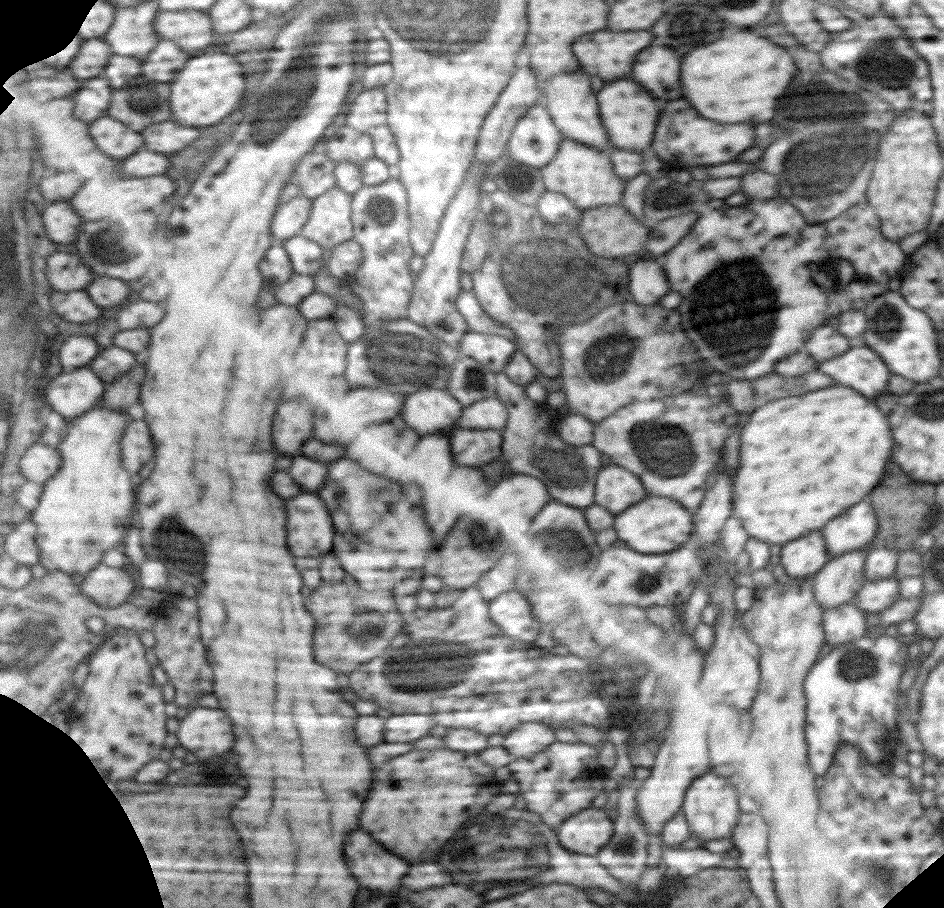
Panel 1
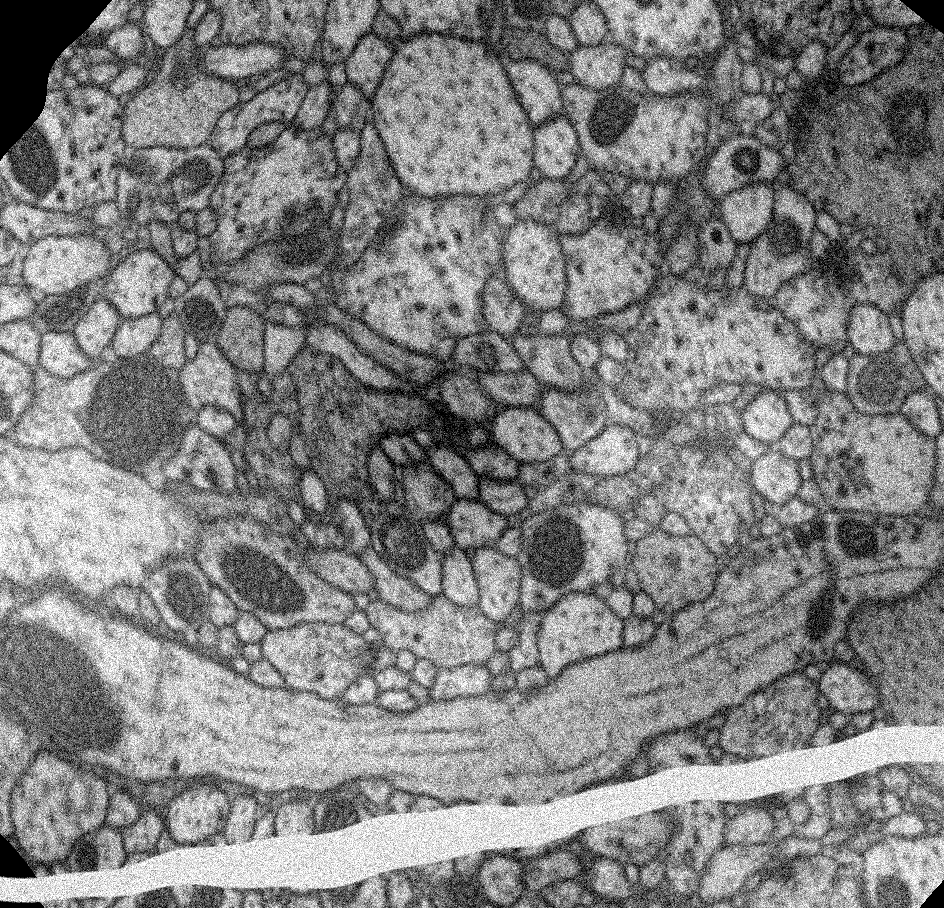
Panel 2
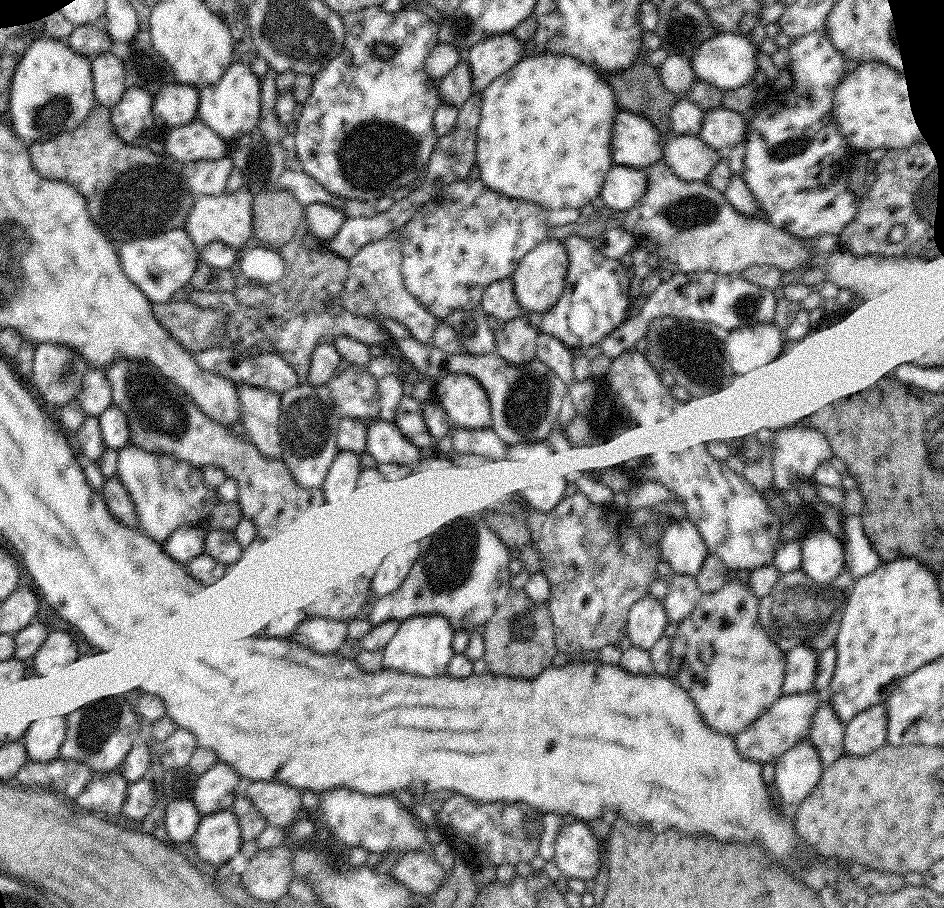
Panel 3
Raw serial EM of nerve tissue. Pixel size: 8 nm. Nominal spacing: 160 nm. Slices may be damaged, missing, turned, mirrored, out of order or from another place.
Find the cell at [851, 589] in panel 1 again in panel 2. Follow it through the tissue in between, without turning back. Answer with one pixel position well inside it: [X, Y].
[598, 67]

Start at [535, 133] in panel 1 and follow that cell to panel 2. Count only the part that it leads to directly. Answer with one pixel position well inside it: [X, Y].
[206, 463]

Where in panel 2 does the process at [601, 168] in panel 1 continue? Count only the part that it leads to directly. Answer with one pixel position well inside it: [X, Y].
[210, 379]

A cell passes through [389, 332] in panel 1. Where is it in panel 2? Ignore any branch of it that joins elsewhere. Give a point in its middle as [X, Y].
[397, 539]

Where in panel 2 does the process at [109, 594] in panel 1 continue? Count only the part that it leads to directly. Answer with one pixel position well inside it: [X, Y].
[749, 827]

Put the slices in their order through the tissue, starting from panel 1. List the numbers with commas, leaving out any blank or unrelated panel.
1, 3, 2

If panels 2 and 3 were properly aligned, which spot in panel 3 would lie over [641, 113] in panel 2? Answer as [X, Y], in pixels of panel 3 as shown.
[710, 218]

